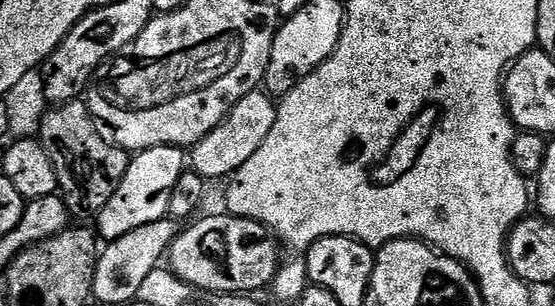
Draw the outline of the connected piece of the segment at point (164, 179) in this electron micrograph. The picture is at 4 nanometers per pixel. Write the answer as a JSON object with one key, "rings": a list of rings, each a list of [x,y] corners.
{"rings":[[[154,146],[138,151],[123,170],[115,195],[103,205],[104,239],[114,240],[157,220],[168,217],[170,197],[179,177],[185,172],[185,154],[178,146]]]}

